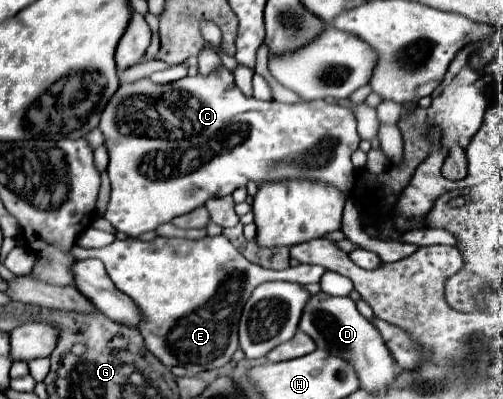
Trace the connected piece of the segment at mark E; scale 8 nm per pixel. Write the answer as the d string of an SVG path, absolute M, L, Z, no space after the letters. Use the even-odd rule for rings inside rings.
M223 235L197 241L167 237L157 237L153 241L115 239L103 249L75 245L73 257L75 260L97 257L103 261L115 287L141 307L143 323L139 331L143 333L147 349L159 357L163 365L181 365L189 375L219 369L231 361L239 347L237 327L243 305L257 285L265 281L319 283L325 273L321 265L297 265L283 271L263 269L249 263Z

